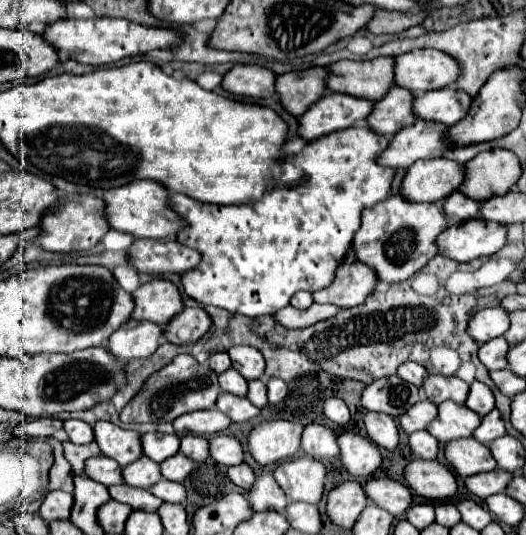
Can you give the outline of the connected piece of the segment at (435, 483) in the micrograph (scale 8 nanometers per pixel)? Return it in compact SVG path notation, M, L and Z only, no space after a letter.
M411 461L405 467L405 479L413 491L427 499L449 499L457 493L455 475L439 461Z

